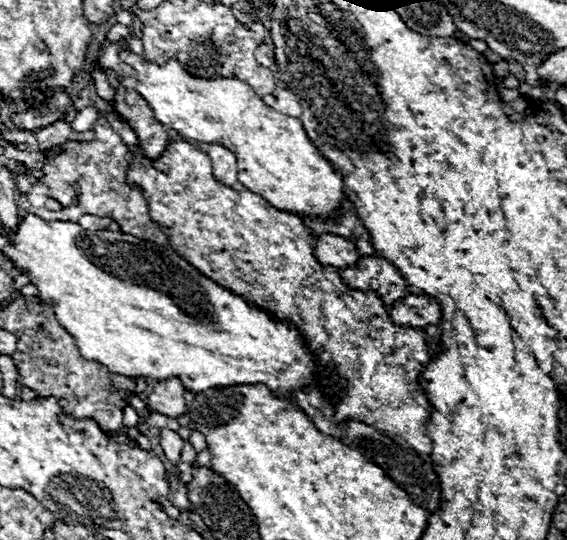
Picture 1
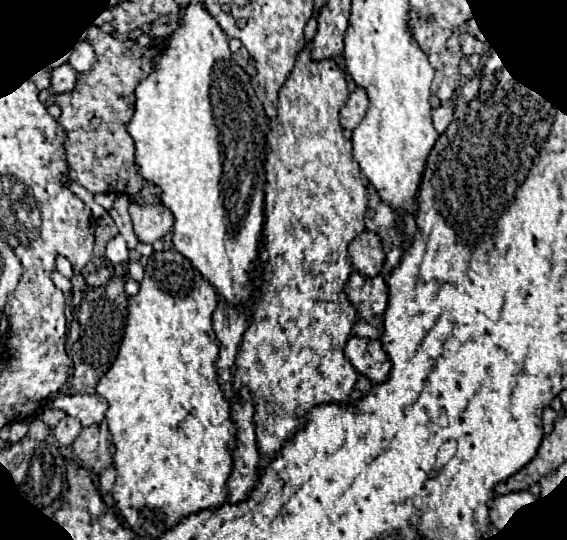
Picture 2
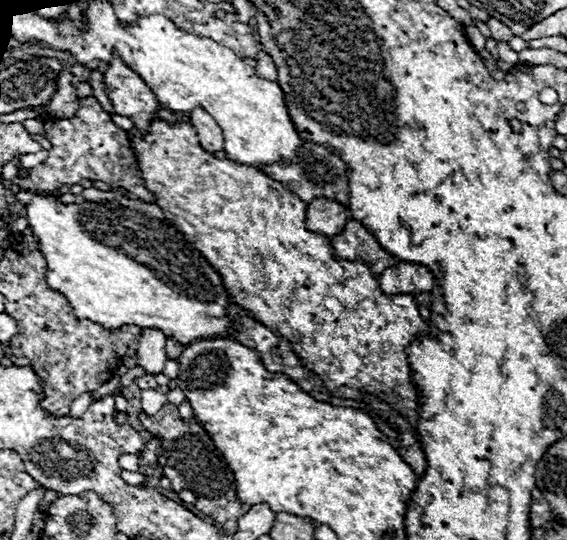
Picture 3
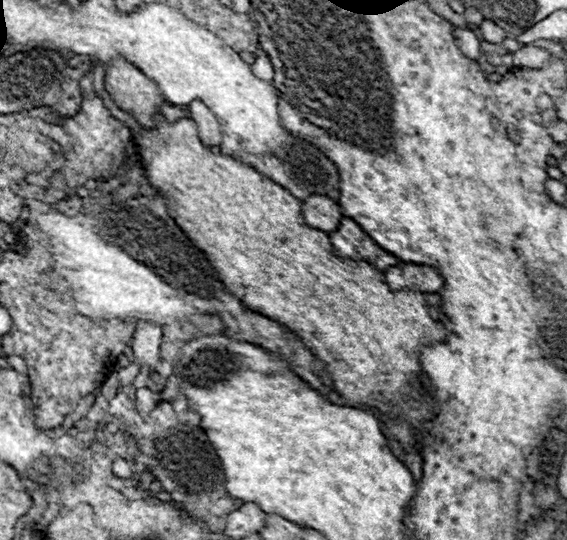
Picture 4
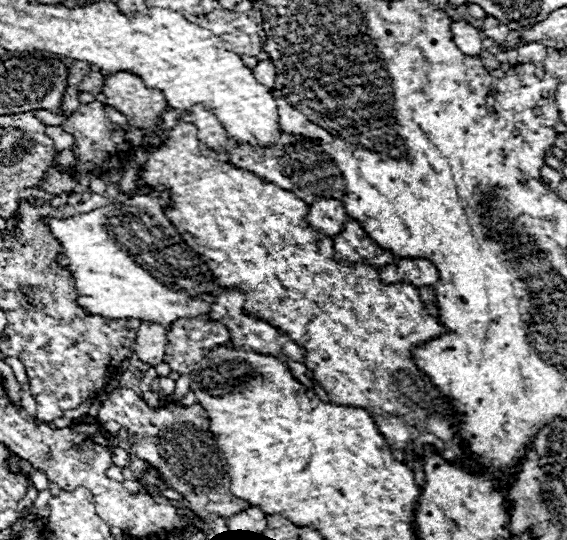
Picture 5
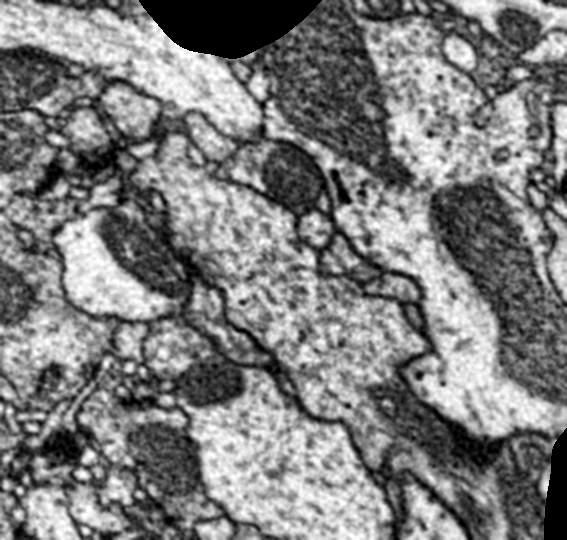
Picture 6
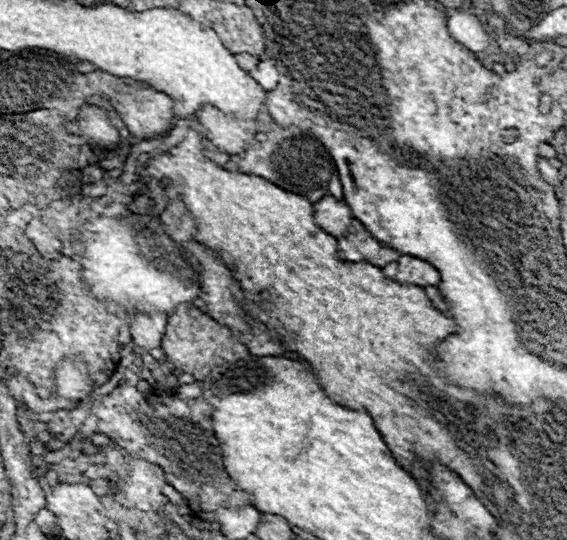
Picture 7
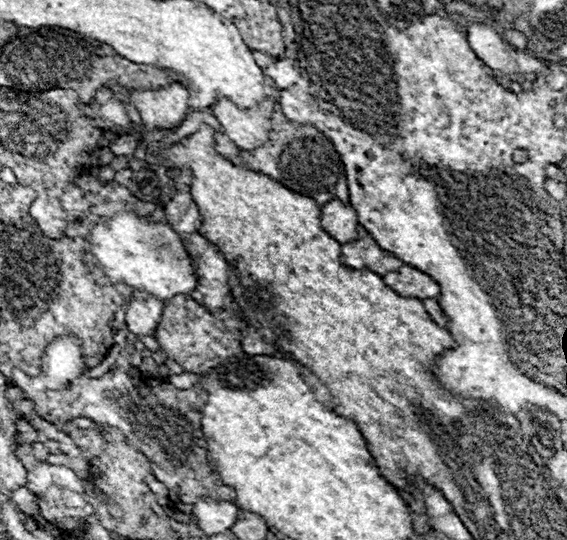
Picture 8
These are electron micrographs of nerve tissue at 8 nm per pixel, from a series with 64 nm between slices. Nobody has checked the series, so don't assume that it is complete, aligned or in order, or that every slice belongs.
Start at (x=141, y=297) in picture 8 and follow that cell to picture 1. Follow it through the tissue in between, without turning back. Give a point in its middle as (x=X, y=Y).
(x=168, y=398)

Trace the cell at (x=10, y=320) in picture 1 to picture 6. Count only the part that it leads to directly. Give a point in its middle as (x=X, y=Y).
(x=29, y=327)

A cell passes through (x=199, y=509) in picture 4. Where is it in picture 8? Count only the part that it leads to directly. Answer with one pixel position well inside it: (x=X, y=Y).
(x=164, y=421)

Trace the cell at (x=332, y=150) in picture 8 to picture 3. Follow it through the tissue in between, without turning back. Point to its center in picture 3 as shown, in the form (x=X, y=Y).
(x=316, y=174)

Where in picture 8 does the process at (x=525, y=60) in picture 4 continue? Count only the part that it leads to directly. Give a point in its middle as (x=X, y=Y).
(x=486, y=42)

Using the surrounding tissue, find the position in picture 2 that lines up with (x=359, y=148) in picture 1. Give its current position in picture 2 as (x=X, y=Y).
(x=457, y=204)

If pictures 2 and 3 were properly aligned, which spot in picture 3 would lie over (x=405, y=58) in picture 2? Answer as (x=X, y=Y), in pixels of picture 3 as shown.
(x=198, y=57)

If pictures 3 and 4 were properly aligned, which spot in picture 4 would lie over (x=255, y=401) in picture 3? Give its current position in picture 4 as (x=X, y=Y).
(x=256, y=398)

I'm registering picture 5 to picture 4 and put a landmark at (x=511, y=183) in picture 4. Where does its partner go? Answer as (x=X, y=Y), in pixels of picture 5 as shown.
(x=509, y=172)

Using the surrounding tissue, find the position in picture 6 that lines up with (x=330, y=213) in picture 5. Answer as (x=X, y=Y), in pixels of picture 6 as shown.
(x=316, y=226)

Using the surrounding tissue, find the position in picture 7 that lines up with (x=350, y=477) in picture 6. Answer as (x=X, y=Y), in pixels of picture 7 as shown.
(x=375, y=462)

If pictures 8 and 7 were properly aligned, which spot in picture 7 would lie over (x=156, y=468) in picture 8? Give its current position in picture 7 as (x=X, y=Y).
(x=174, y=478)

